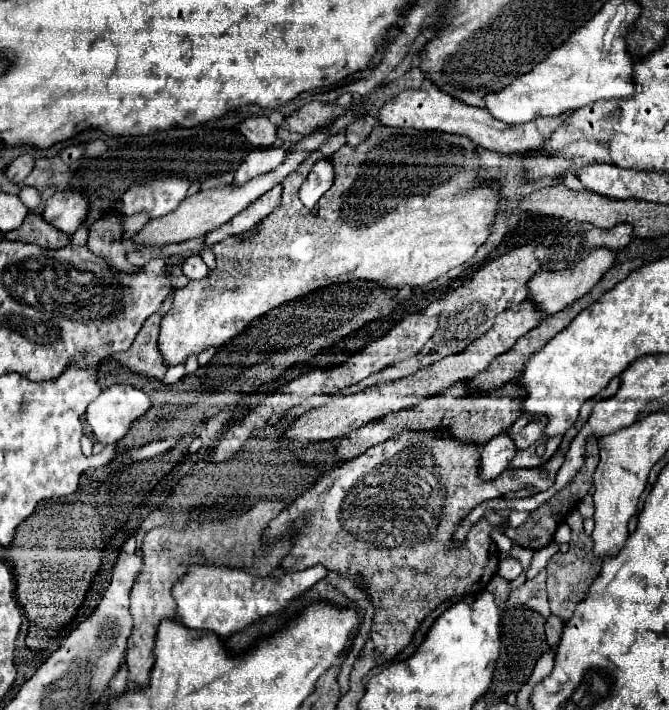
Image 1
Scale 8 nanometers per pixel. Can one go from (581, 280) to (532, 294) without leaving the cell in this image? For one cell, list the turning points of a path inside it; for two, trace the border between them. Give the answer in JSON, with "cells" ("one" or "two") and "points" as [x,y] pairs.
{"cells":"one","points":[[556,286]]}

